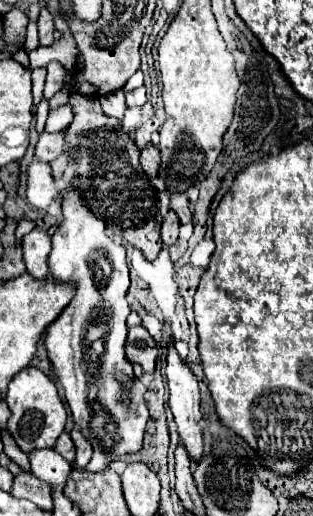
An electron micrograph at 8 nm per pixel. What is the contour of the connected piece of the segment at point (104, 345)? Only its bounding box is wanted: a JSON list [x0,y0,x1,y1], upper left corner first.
[44,192,148,472]

